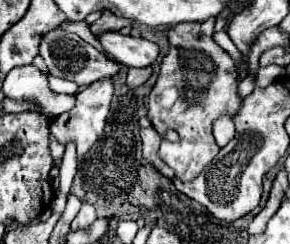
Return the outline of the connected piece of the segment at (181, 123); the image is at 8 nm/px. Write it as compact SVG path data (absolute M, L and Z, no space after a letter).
M178 23L168 31L170 51L160 65L160 73L150 91L148 119L160 135L168 129L178 133L176 141L164 139L160 145L162 161L174 169L182 181L192 181L218 155L218 145L212 137L212 123L220 115L232 117L242 99L236 93L236 67L230 55L200 31L200 23Z

